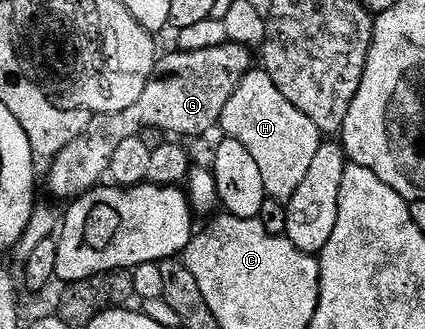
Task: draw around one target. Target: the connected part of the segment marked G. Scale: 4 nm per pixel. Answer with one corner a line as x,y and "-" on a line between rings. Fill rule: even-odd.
226,43
219,47
207,47
204,51
172,51
160,58
153,72
153,77
143,87
143,95
139,100
131,103
124,111
118,113
99,113
89,118
87,131
79,135
79,139
71,139
63,151
52,158
53,170
49,173
49,189
57,197
69,197
76,199
82,193
88,193
90,189
96,189
102,184
101,176
105,177
111,167
111,159
118,150
119,143
123,139
140,137
145,133
144,129
162,129
165,133
174,133
174,138
201,137
208,129
216,130
221,120
223,107
227,107
227,99
235,95
239,83
249,74
251,62
249,62
248,48
232,43

